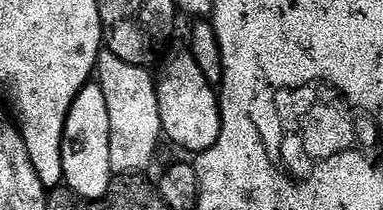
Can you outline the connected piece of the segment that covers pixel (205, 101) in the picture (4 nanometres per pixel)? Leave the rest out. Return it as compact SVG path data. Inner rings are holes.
M189 47L173 48L161 57L160 67L157 69L156 98L160 106L162 134L176 147L197 154L216 146L216 138L220 138L222 119L218 105L219 93L215 85L210 84L208 78L204 78L204 70L200 70Z

